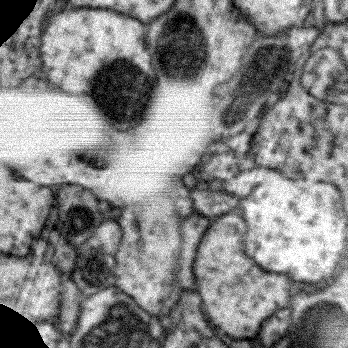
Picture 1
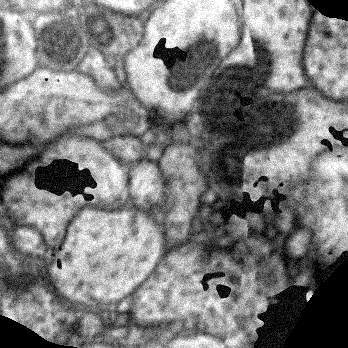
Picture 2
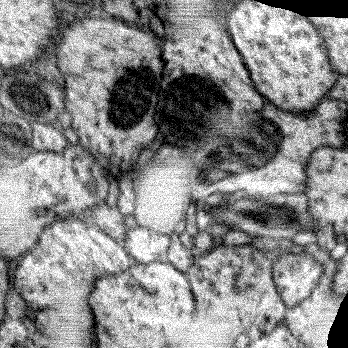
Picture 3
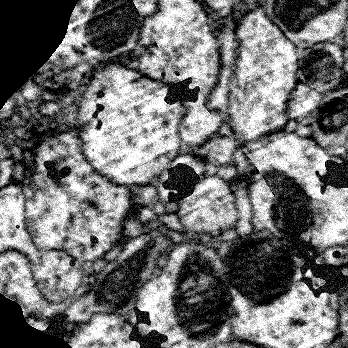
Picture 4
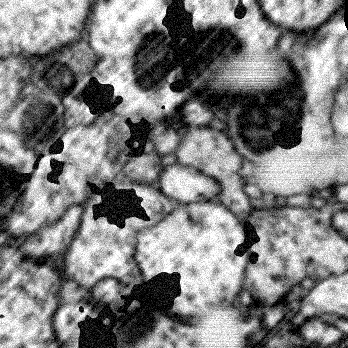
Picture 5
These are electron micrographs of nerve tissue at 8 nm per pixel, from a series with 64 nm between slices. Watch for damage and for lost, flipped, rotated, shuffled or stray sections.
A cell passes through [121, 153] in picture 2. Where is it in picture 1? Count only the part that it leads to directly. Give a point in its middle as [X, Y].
[207, 203]

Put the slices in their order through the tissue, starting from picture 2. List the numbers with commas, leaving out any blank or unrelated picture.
2, 5, 3, 4, 1

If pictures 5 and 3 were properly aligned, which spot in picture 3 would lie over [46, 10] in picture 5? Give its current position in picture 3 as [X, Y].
[6, 24]

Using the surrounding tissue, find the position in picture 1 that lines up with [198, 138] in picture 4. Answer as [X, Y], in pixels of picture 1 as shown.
[225, 220]

